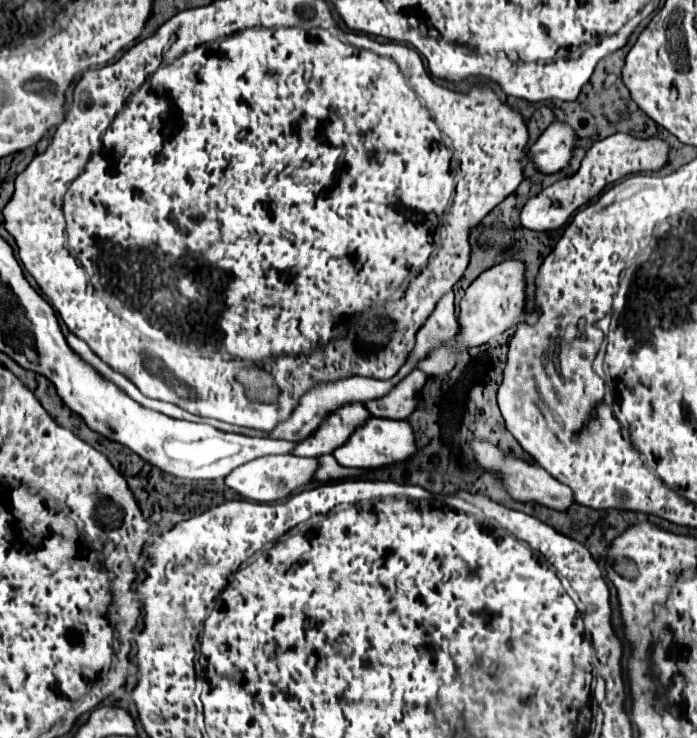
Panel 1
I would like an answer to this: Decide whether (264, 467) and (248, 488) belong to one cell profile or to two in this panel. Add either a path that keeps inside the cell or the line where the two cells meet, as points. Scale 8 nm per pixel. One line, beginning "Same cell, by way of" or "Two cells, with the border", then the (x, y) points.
Same cell, by way of (255, 477)

